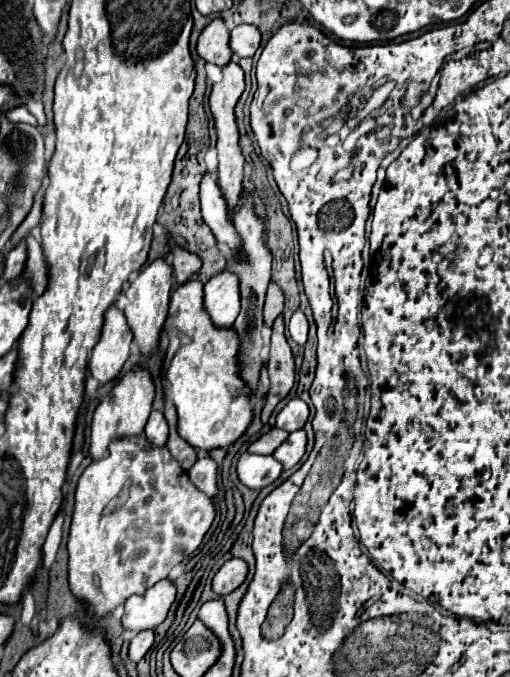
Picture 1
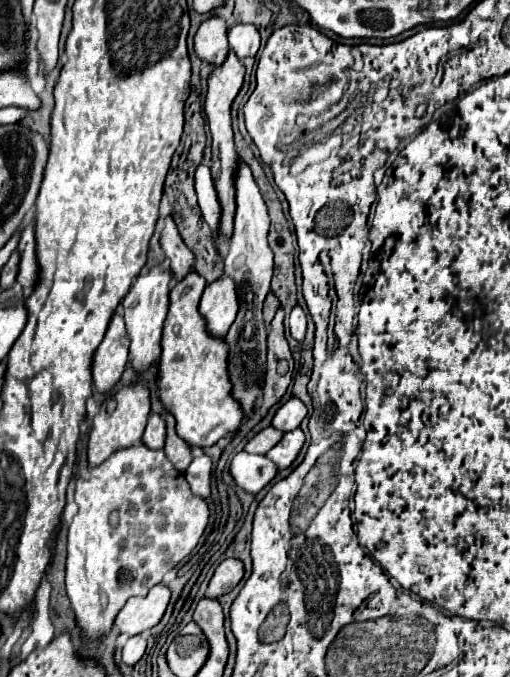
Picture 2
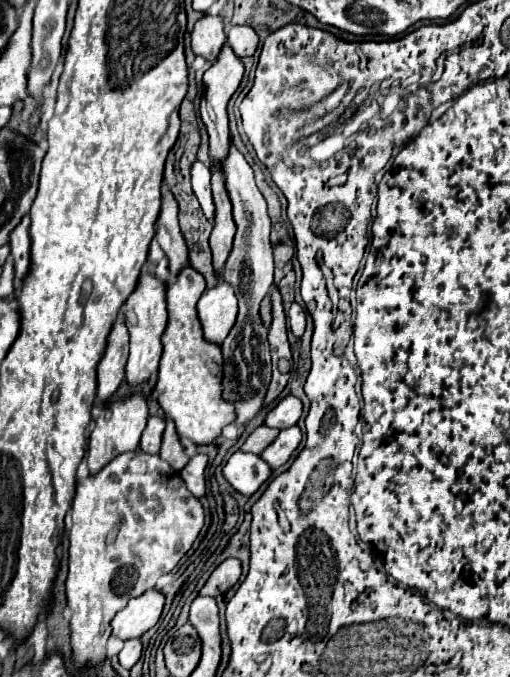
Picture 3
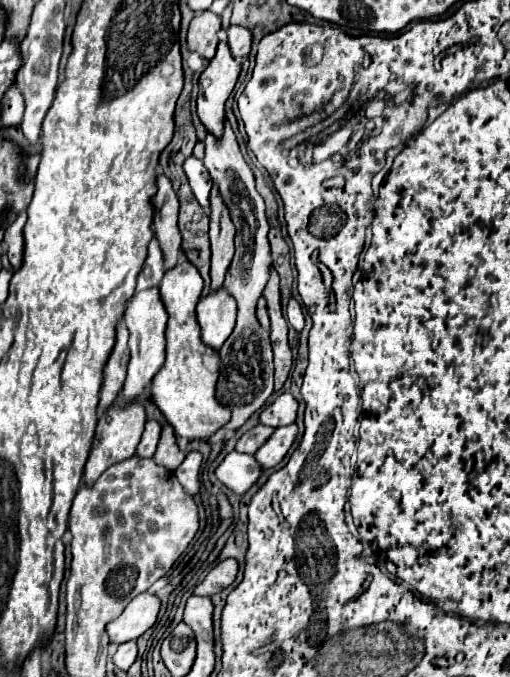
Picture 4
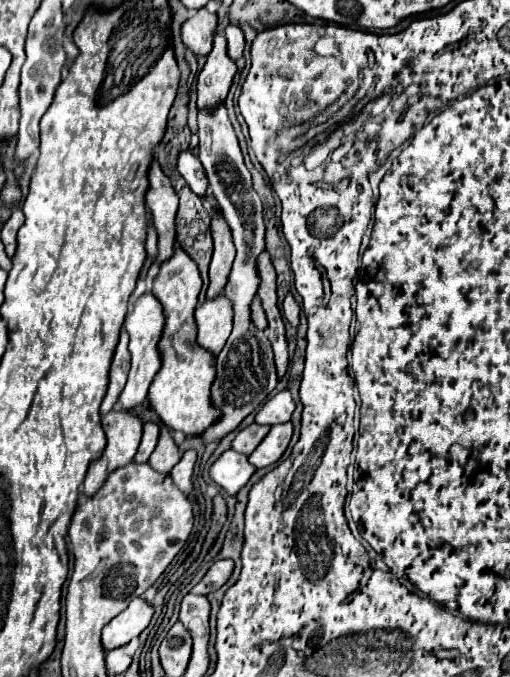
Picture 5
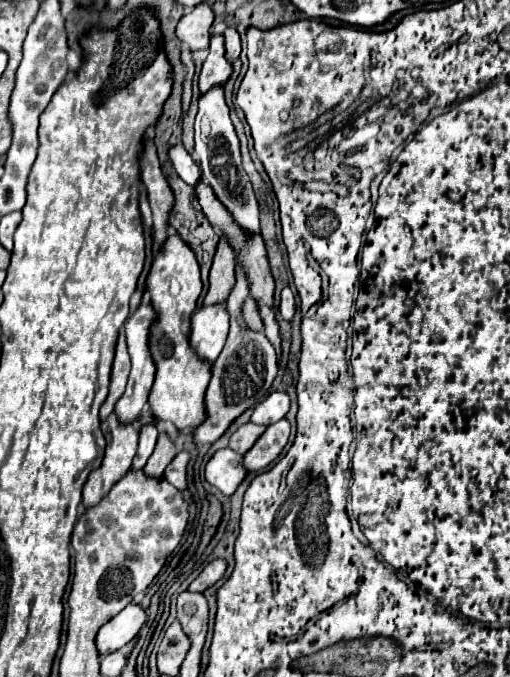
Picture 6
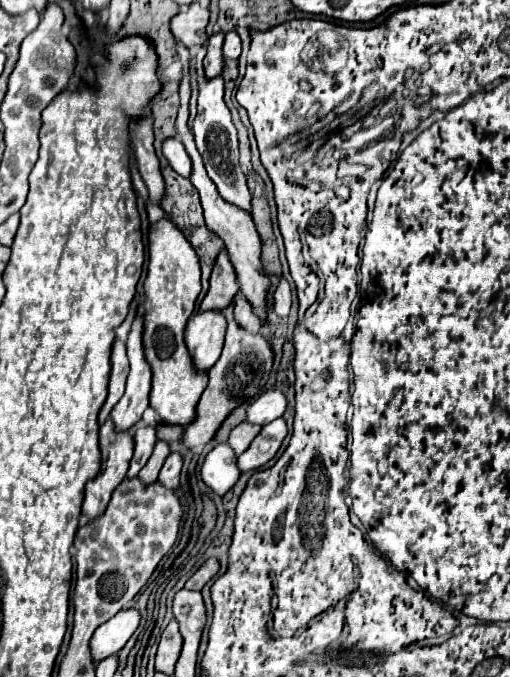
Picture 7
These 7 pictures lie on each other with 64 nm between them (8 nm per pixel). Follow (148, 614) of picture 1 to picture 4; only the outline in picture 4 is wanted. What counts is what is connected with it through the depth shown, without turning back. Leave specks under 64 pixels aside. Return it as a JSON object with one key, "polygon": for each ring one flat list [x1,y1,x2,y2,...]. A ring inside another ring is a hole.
{"polygon":[[148,592,136,596,118,618,108,622,106,634,110,642,122,644,122,642,136,640,156,622,158,612,160,612,160,602,156,596]]}

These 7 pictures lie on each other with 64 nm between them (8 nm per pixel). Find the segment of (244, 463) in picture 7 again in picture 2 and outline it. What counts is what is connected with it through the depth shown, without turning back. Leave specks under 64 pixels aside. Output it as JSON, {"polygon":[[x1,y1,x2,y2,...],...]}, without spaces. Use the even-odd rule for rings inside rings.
{"polygon":[[296,428,292,432,286,432,280,444,276,444,276,448,272,448,272,452,266,454,266,458,272,460,278,468,288,468,296,460,302,444,304,444,304,432]]}

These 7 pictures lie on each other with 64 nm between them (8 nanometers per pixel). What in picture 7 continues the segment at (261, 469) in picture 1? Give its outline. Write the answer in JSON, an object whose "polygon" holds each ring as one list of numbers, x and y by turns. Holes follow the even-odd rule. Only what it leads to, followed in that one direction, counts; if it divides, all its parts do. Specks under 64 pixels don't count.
{"polygon":[[218,444,212,452,208,452,200,476,214,494,222,496,226,490,230,490,240,476,240,470,236,468,236,454,232,452,232,448,228,444]]}

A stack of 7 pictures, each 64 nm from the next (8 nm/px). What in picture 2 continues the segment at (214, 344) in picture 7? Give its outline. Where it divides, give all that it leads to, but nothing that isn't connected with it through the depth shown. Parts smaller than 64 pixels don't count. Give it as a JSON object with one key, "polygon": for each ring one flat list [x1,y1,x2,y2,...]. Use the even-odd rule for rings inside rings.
{"polygon":[[222,276,220,280,206,286,200,300,200,314,206,320,206,330,214,338,224,338,232,326,238,312,236,286,230,278]]}

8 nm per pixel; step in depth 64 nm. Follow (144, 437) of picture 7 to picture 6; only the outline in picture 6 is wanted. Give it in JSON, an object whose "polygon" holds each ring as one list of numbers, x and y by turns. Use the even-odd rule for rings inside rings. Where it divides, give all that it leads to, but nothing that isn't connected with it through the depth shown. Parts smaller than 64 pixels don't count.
{"polygon":[[144,424,140,428,140,442,138,442,138,452,134,456,132,468,140,468,142,470,146,466,146,460,150,458,152,450,154,450,156,438,158,438,158,430,156,430,154,424]]}

